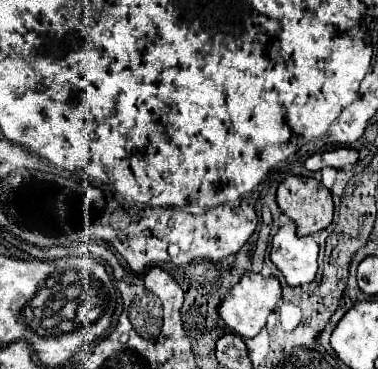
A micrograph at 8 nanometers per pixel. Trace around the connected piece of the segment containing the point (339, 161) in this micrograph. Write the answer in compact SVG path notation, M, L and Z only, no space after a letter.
M338 148L332 152L320 154L320 168L330 166L330 168L346 168L350 164L356 164L358 160L358 150L356 148Z

